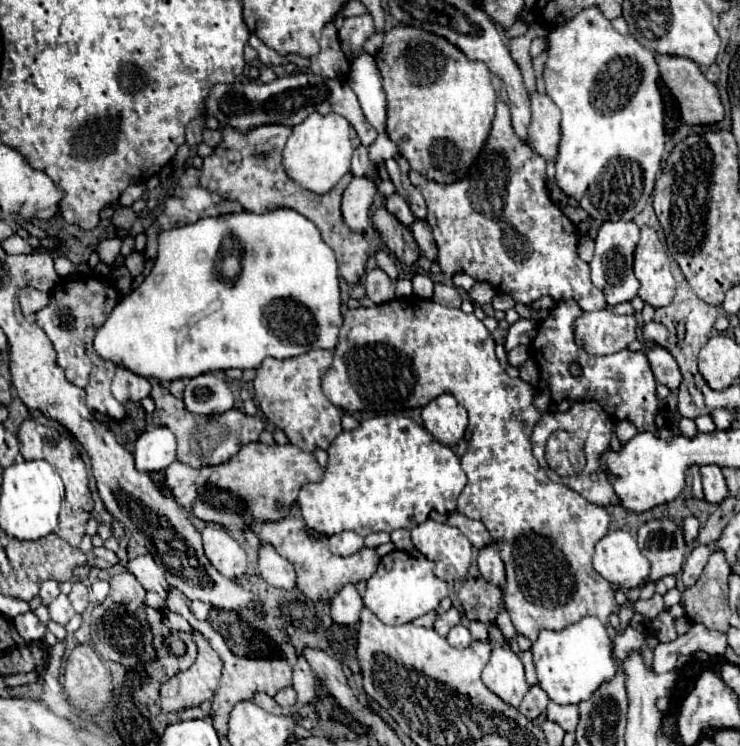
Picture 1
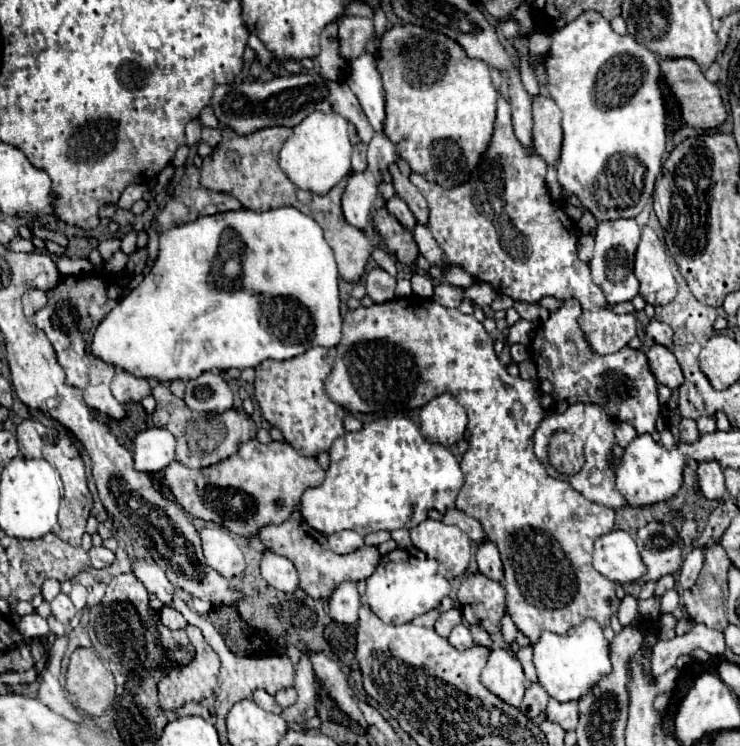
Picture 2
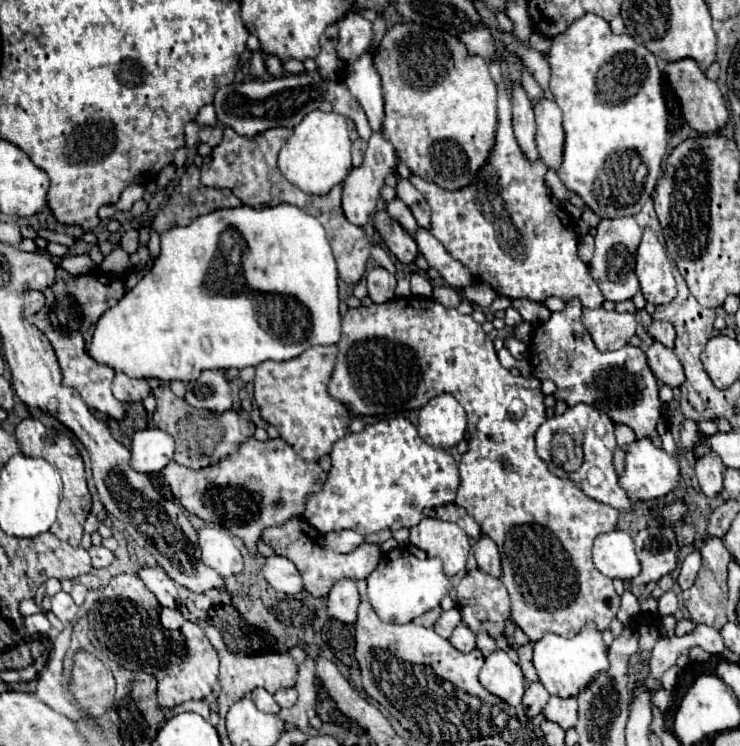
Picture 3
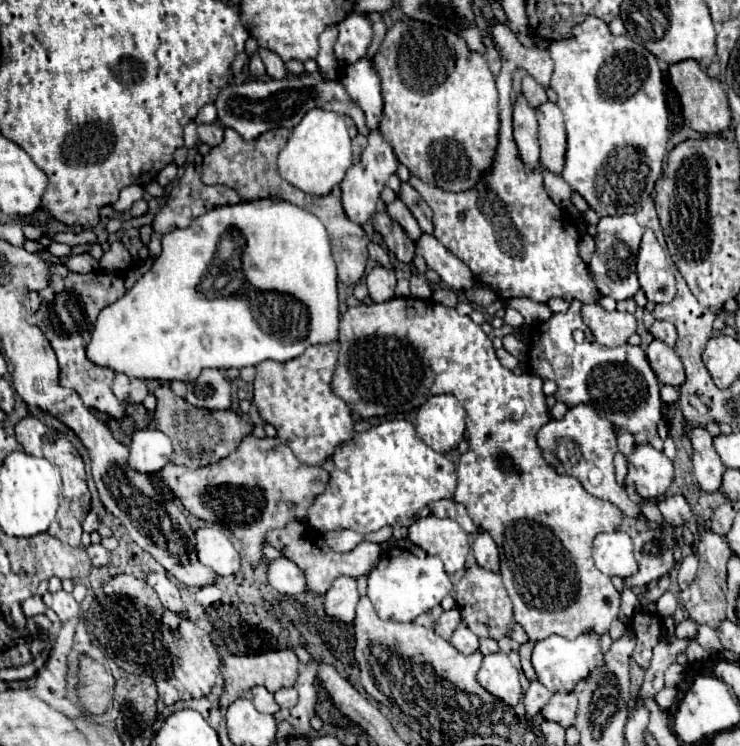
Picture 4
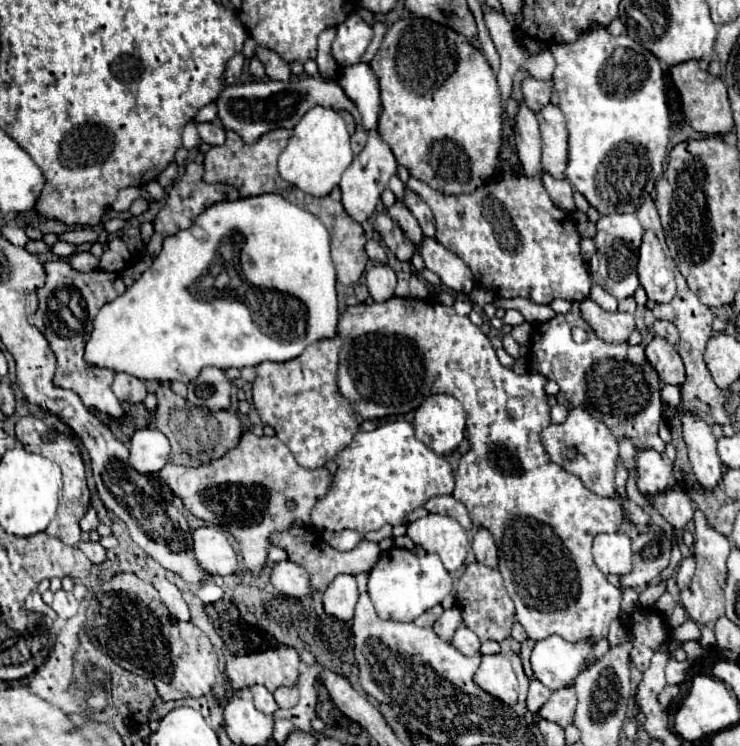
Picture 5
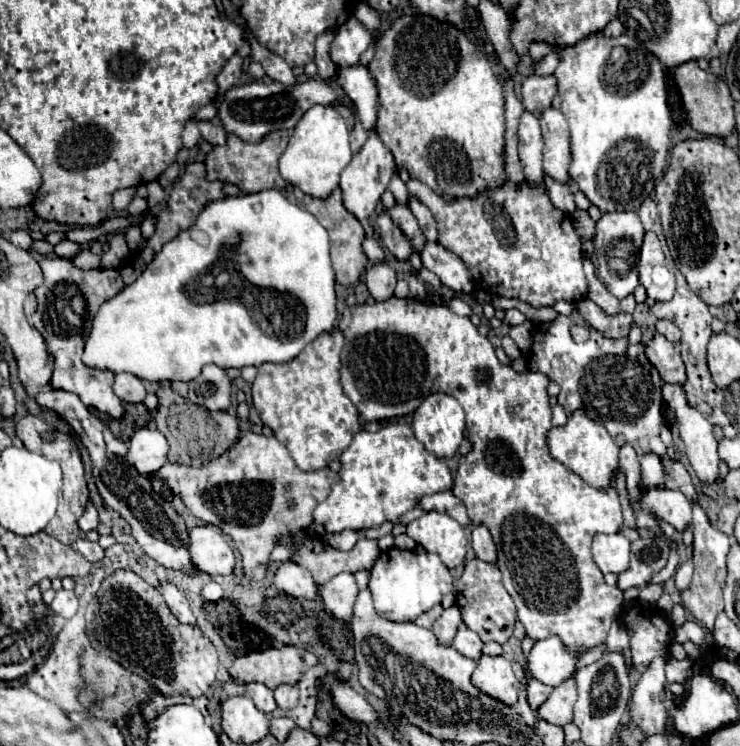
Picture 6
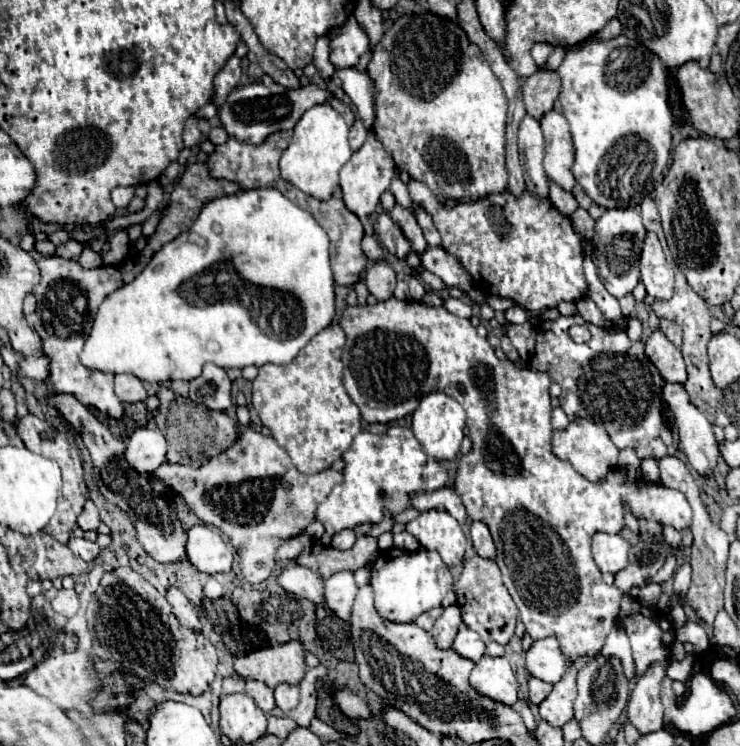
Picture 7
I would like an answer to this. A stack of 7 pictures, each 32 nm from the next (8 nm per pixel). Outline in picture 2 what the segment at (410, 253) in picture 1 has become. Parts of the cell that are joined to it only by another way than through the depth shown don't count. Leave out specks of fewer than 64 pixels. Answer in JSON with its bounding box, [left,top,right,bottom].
[374,208,418,264]

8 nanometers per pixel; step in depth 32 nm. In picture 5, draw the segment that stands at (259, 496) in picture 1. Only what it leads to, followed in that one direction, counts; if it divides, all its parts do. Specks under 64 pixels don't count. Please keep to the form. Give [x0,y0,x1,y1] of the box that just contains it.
[160,432,332,574]

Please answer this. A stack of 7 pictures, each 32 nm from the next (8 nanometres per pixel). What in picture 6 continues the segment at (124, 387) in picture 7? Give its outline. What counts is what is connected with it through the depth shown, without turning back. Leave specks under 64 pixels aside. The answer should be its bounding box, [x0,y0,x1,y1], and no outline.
[114,374,146,402]

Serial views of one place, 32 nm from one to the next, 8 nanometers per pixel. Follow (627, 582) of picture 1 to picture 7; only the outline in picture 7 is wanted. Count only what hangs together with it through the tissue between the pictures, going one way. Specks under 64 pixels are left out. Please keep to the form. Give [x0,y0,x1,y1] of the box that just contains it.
[592,534,630,572]

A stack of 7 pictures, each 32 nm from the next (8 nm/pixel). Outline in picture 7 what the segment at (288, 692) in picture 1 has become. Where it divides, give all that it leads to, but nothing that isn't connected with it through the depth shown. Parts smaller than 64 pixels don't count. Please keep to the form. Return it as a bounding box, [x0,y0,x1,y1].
[274,684,298,712]

